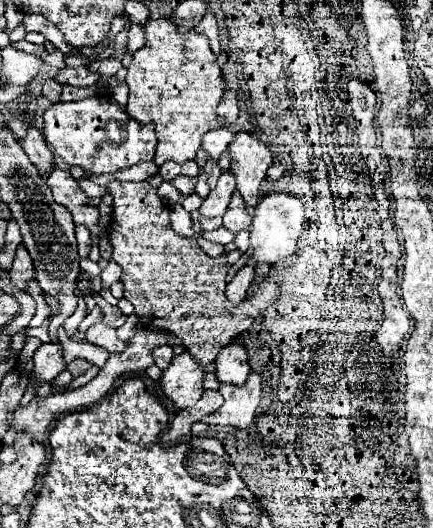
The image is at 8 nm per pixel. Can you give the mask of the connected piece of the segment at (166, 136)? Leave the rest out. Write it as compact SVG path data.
M149 19L145 23L147 43L133 53L125 83L129 85L127 113L139 123L153 123L157 133L155 163L195 159L201 147L201 137L219 127L215 109L223 95L221 69L217 57L207 45L207 39L193 29L179 33L169 19Z

